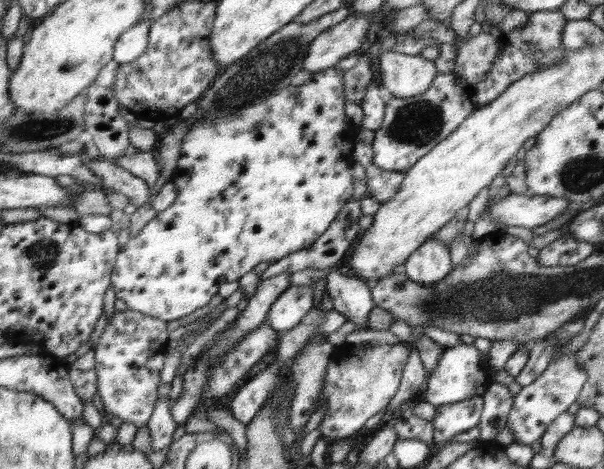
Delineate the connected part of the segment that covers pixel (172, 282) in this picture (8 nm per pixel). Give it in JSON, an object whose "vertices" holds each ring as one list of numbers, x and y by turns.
{"vertices":[[335,66,311,73,309,81,299,86,285,86,277,90,265,100,259,100,252,105,229,114,219,116,215,120,203,119,197,121,185,138,183,152,174,181,179,187,179,198,171,208,160,212,159,216,151,221,137,238,131,238,124,245,119,255,118,265,115,267,112,284,118,298,123,299,131,309,143,311,144,314,161,318,167,323,171,320,189,316,197,310,204,309,215,294,225,293,234,287,238,280,251,272,259,262,274,262,298,250,309,249,327,229,333,224,337,214,342,212,353,192,351,186,351,152,355,146,355,128,349,128,345,118,345,94,343,94,343,73]]}

